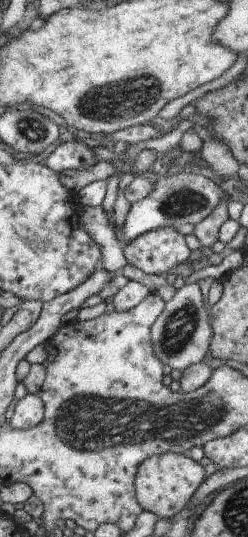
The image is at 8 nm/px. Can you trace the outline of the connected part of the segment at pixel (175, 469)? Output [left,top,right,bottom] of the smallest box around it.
[133,453,204,518]

